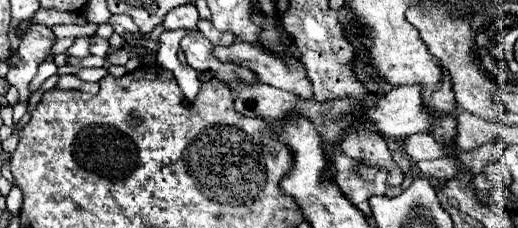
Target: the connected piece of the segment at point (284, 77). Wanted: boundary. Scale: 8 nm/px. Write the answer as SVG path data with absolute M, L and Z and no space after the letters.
M233 42L231 46L213 46L213 56L223 62L233 62L251 70L261 82L273 84L281 90L293 92L303 98L313 98L313 90L309 78L305 76L305 68L299 60L283 62L281 58L261 50L249 42Z

